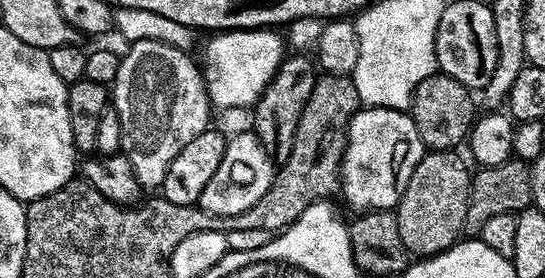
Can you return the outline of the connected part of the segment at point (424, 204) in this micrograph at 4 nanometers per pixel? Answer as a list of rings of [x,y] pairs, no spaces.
[[[453,149],[429,151],[419,161],[419,165],[415,165],[415,173],[411,173],[411,181],[407,181],[407,189],[403,189],[395,214],[399,225],[399,237],[403,237],[403,245],[410,256],[438,255],[440,251],[446,251],[462,238],[467,217],[471,171],[465,168],[464,161],[456,155],[457,153]]]

